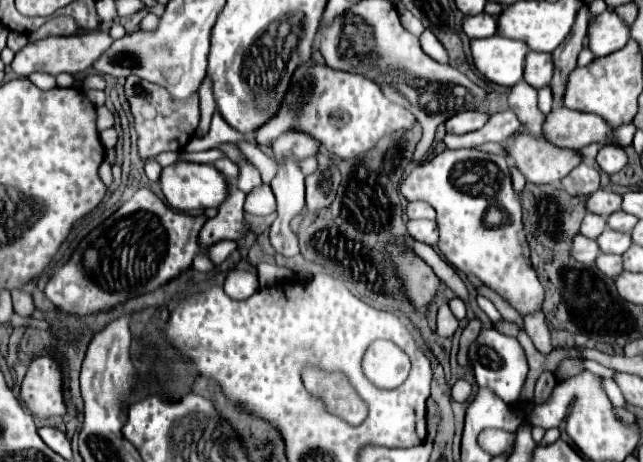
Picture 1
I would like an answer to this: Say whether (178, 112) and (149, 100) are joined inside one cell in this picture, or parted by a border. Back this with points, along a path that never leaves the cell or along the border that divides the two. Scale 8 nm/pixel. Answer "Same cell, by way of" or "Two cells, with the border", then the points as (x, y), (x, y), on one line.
Same cell, by way of (164, 102)

